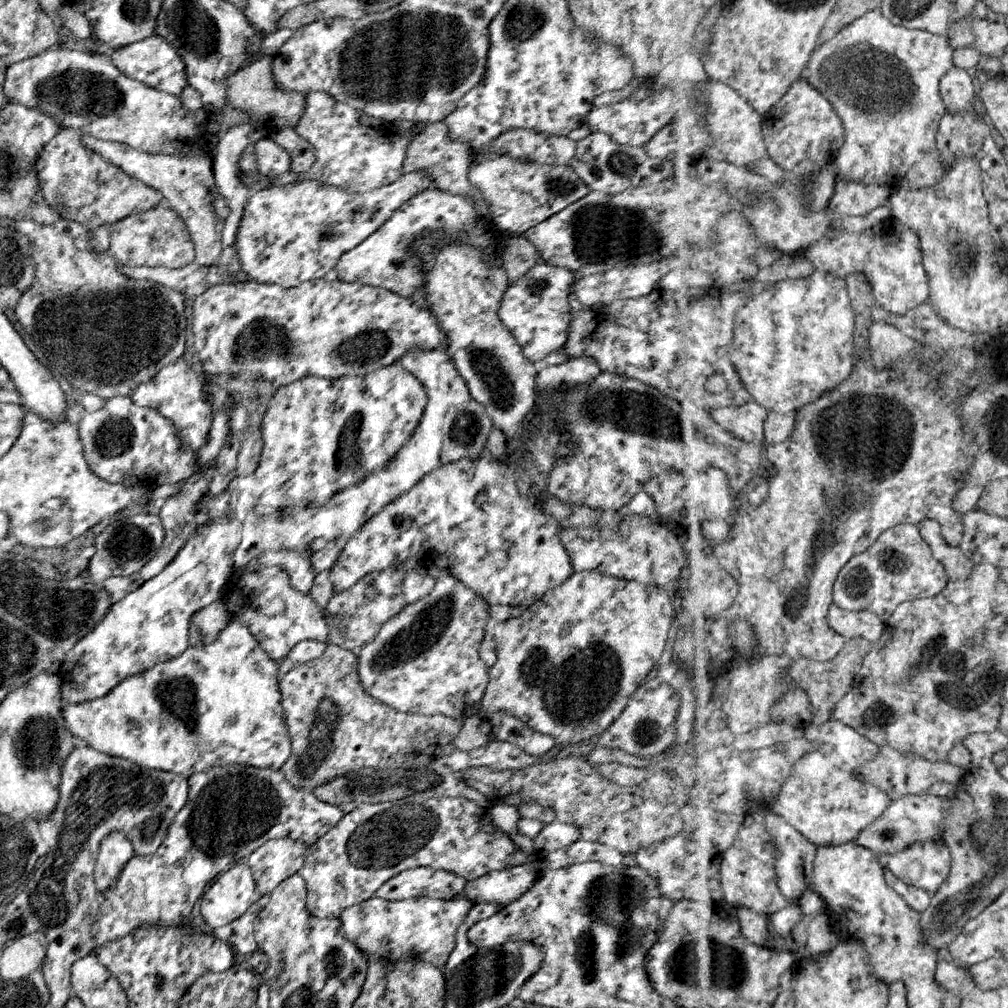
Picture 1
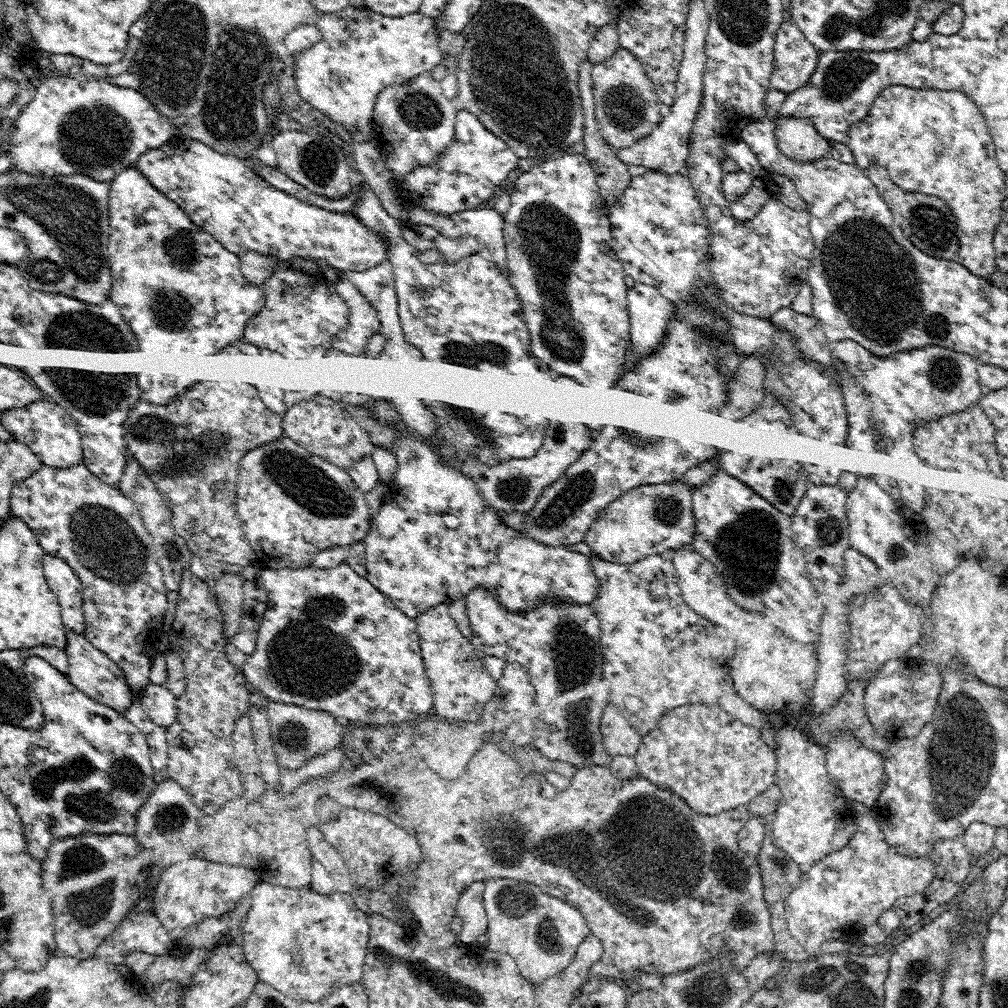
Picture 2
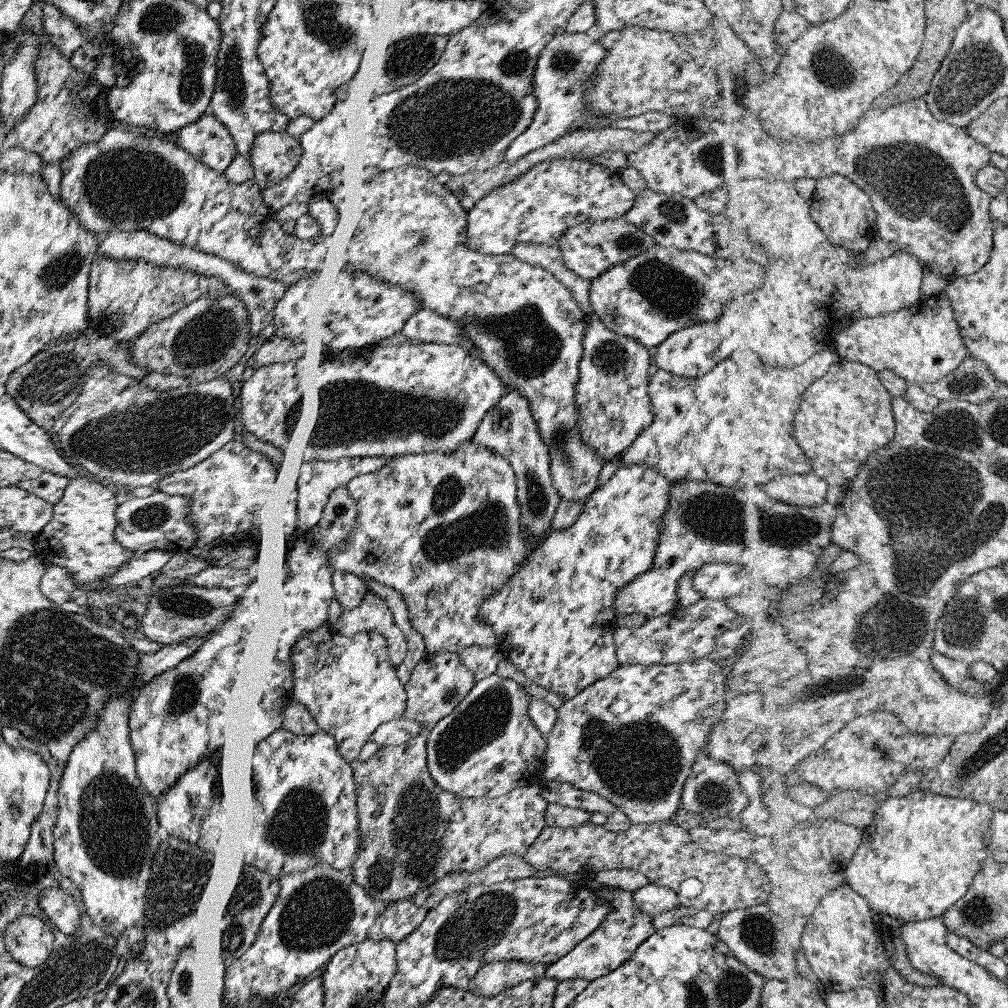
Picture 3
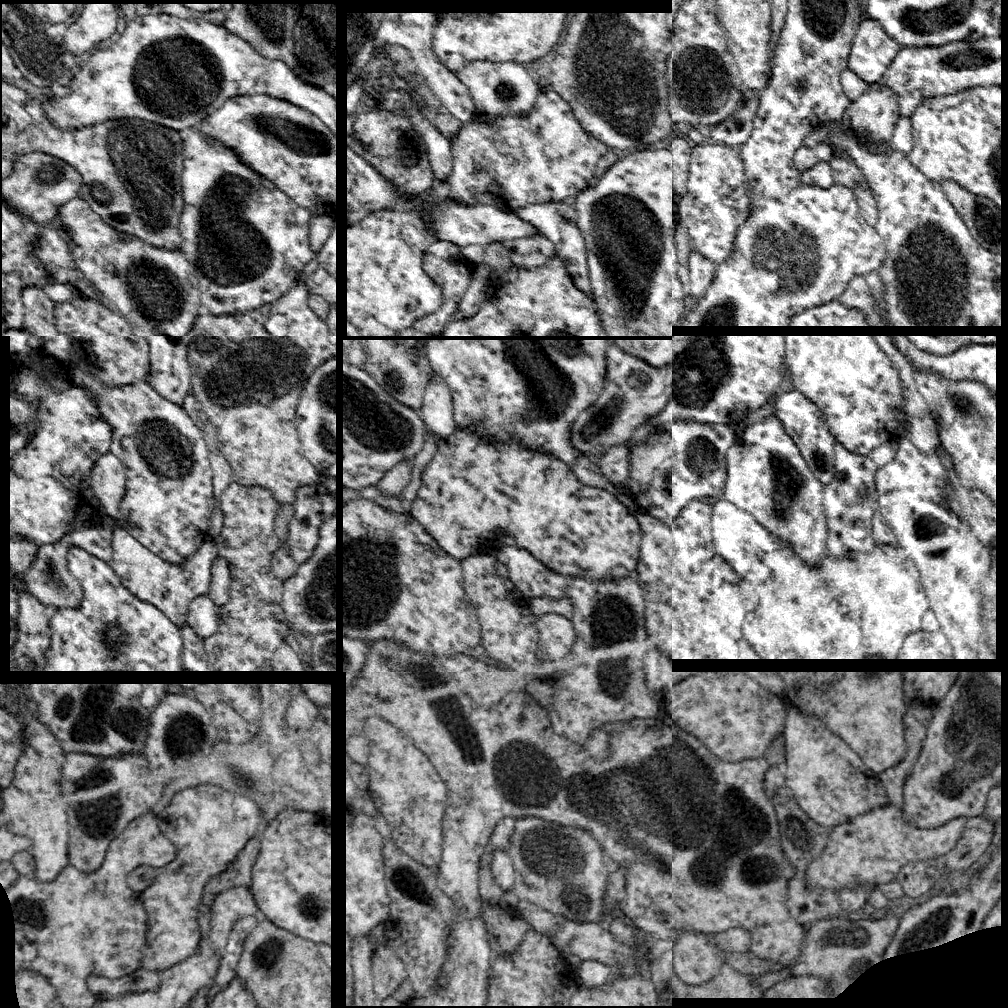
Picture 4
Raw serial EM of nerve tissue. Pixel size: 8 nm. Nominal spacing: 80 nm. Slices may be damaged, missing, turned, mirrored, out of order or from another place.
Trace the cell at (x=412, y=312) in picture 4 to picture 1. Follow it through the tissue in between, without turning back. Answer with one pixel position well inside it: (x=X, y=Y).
(x=277, y=616)

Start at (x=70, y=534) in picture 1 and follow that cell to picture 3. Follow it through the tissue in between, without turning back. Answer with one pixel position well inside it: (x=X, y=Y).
(x=75, y=541)

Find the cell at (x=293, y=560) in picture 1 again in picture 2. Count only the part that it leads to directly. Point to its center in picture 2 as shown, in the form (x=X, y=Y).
(x=363, y=322)

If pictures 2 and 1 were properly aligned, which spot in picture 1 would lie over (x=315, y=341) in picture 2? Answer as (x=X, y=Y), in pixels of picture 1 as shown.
(x=299, y=602)

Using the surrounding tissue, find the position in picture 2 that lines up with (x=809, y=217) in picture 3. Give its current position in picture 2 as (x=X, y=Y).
(x=884, y=661)

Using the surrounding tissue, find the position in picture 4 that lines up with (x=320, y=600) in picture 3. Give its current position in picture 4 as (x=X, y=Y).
(x=444, y=235)

